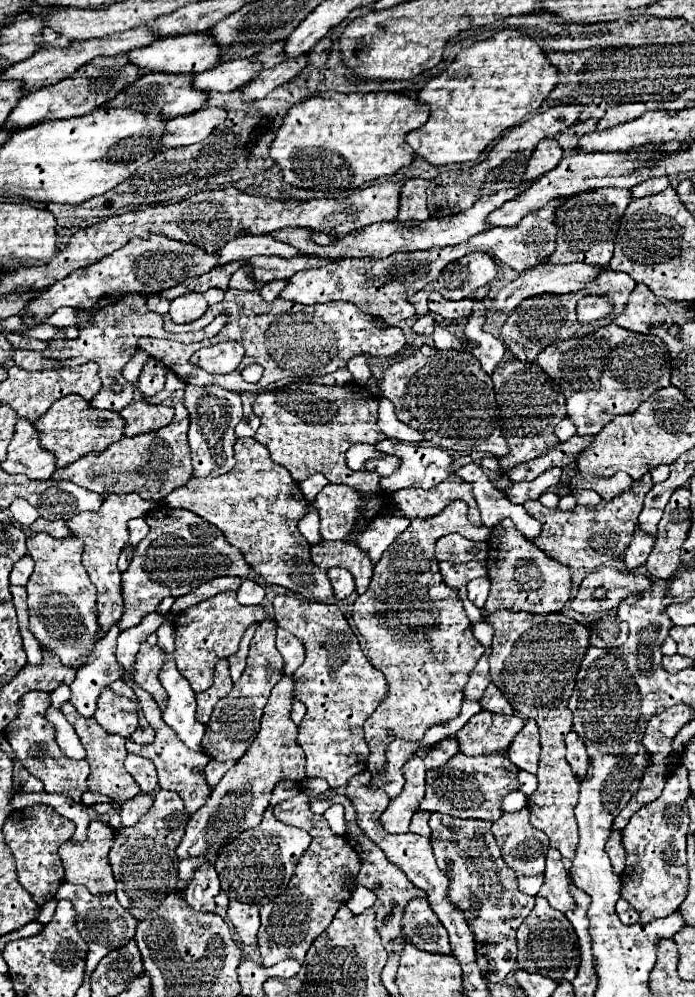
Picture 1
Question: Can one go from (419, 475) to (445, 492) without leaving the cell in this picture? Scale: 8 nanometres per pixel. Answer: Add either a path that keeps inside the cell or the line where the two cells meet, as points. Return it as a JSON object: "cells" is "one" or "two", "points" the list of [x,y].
{"cells":"two","points":[[390,495],[401,489],[432,489],[439,485],[439,483],[444,482],[451,473]]}

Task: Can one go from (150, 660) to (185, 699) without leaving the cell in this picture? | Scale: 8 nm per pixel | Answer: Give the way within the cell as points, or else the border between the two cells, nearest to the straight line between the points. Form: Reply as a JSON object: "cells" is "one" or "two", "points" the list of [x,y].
{"cells":"two","points":[[157,645],[162,649],[163,654],[163,662],[161,672],[159,673],[159,679],[161,685],[163,685],[168,695],[166,709],[162,710]]}

